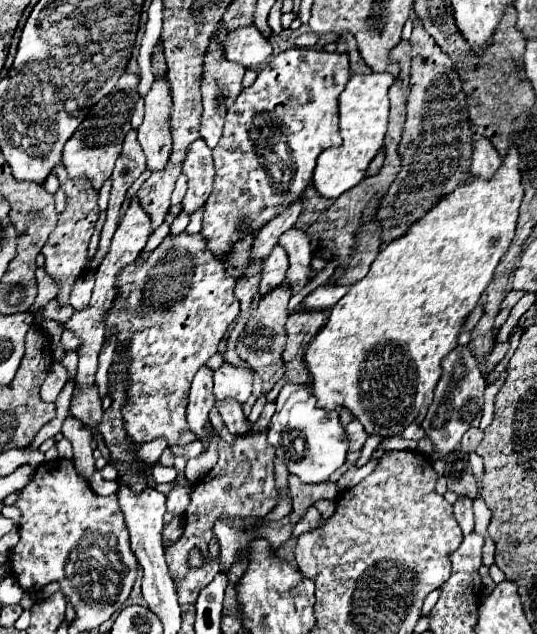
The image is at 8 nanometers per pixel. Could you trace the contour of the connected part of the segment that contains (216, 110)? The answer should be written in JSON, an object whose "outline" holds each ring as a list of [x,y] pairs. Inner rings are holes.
{"outline":[[[211,39],[211,43],[207,45],[207,51],[203,55],[203,73],[201,73],[203,117],[201,117],[201,129],[199,129],[201,137],[205,139],[205,143],[209,147],[215,147],[219,143],[219,139],[221,139],[227,109],[235,103],[239,93],[243,91],[243,87],[241,87],[243,75],[245,75],[245,67],[241,63],[231,63],[227,59],[223,59],[223,55],[219,51],[219,43],[215,43],[215,39]]]}

